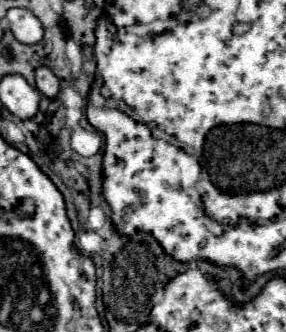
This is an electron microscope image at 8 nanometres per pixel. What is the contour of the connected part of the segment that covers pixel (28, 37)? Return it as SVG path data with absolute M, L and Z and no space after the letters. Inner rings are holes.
M10 8L6 14L14 38L22 44L36 44L42 40L40 20L26 8Z

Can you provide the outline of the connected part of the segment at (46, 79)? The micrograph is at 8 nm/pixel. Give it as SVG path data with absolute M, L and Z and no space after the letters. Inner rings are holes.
M38 66L36 68L36 88L40 90L40 94L54 98L60 90L60 80L54 76L52 70L48 70L48 66Z

